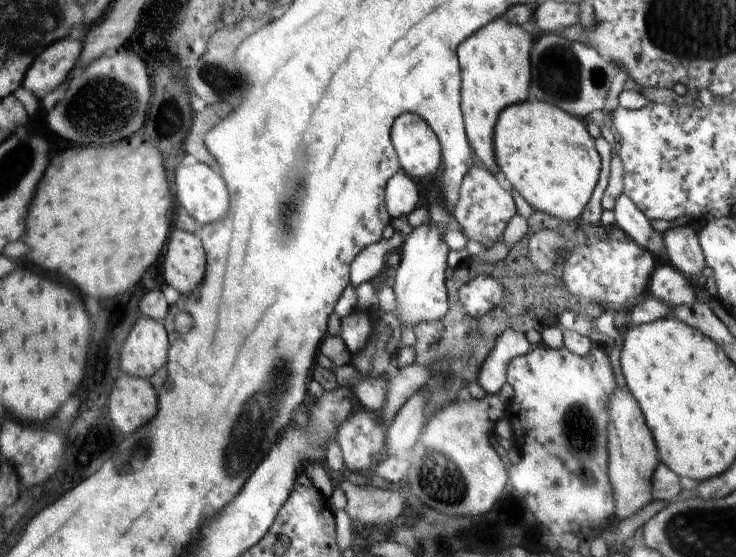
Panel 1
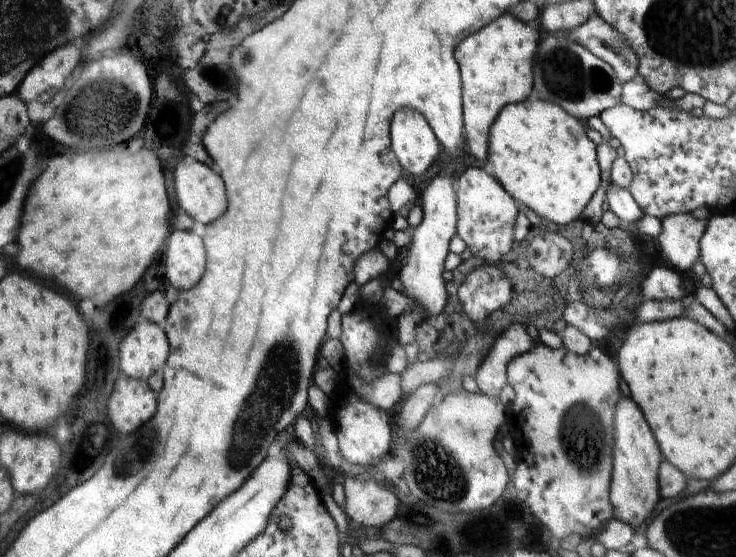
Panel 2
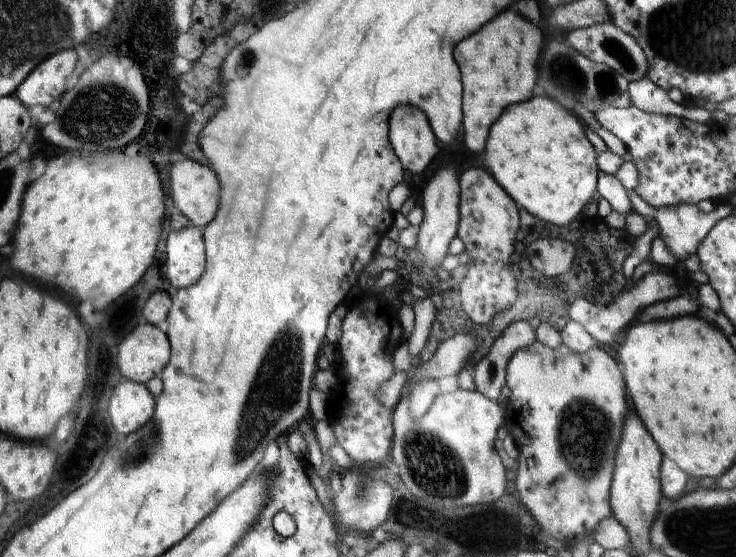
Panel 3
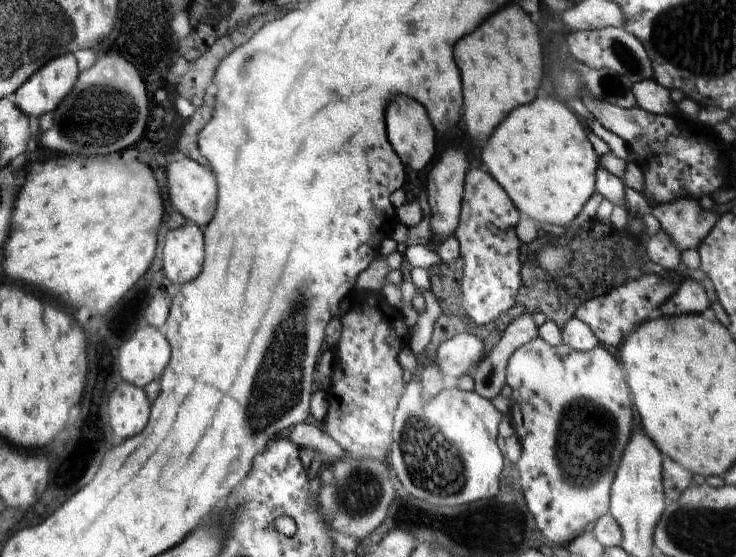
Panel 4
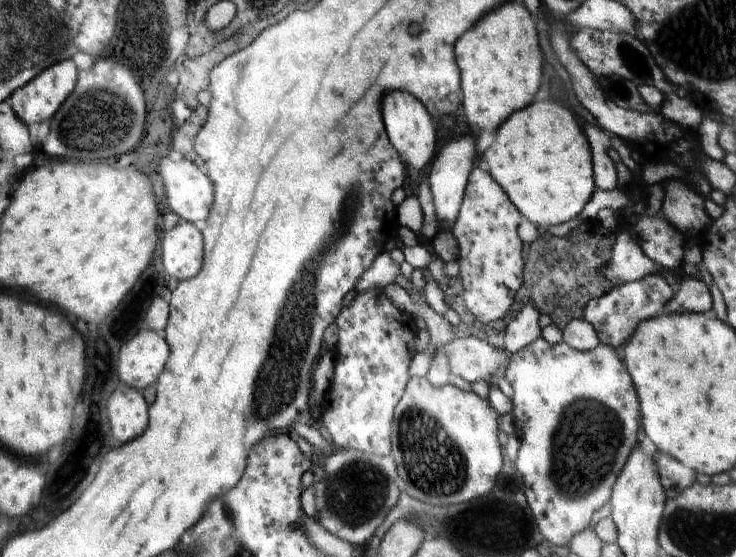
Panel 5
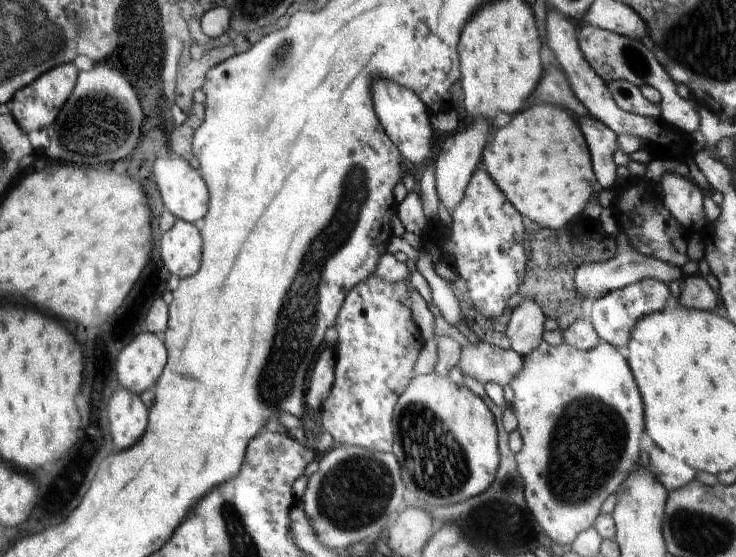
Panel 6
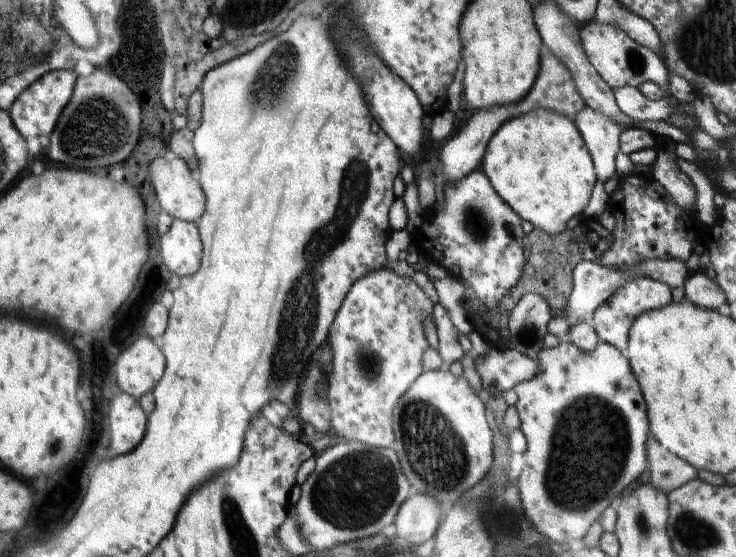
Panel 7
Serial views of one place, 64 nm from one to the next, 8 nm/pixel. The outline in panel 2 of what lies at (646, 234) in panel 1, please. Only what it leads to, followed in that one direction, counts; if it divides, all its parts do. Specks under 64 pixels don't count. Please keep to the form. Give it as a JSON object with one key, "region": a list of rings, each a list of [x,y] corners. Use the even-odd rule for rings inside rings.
{"region":[[[610,182],[606,186],[605,199],[609,204],[609,209],[618,216],[622,228],[632,228],[632,223],[642,220],[643,212],[638,208],[638,204],[630,194],[628,189],[624,189]]]}

